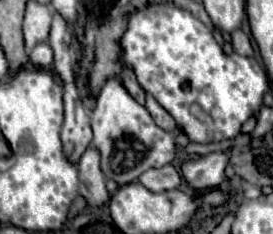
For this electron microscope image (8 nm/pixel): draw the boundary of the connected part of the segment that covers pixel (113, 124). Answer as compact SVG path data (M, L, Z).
M119 78L107 80L103 86L95 110L91 112L93 142L91 146L101 154L101 172L107 180L115 180L119 186L137 180L145 170L171 164L175 158L175 136L179 130L161 130L145 106L137 104L123 88Z

